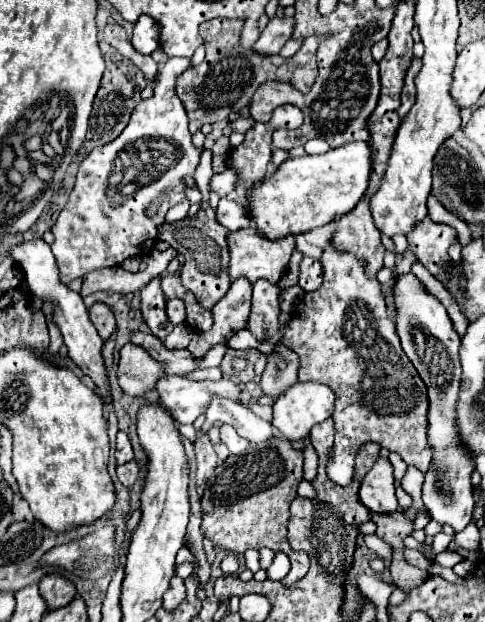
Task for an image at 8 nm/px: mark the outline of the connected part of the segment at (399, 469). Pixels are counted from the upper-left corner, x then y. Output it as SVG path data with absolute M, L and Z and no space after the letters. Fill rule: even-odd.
M390 452L388 460L390 460L390 462L392 462L392 466L394 466L394 478L396 478L396 480L400 480L400 478L406 474L408 464L406 464L406 462L396 454L396 452Z

